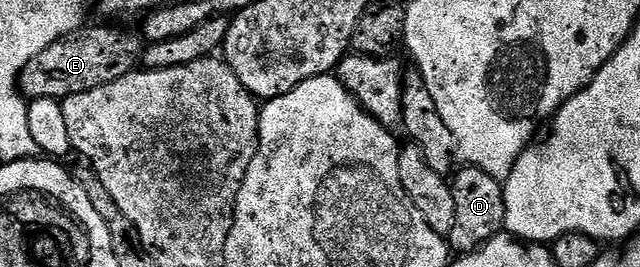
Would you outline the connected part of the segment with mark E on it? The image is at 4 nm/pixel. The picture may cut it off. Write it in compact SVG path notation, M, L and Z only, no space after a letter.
M87 24L76 33L56 40L56 44L48 44L36 60L29 62L22 70L20 89L30 100L61 100L80 92L92 92L92 88L100 88L100 84L112 84L112 80L120 80L120 76L128 76L139 69L144 58L144 38L138 34L117 30L114 26Z

